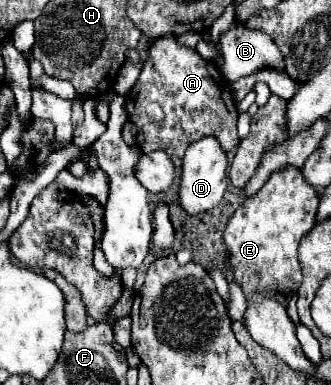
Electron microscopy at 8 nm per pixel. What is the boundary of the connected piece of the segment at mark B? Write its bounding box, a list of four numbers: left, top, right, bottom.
[219,23,285,83]

